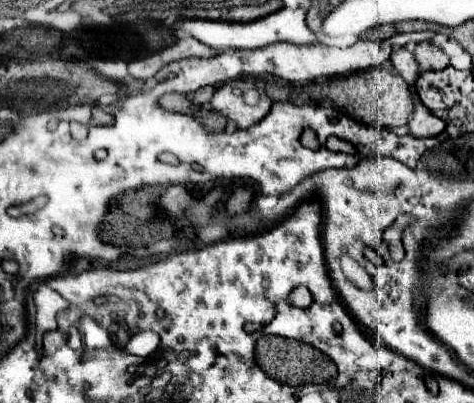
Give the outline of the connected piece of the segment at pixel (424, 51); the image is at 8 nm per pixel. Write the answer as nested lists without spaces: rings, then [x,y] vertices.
[[[421,42],[413,48],[415,60],[419,62],[419,68],[425,70],[443,70],[449,66],[449,58],[443,50],[439,50],[437,46],[433,46],[431,42]]]

